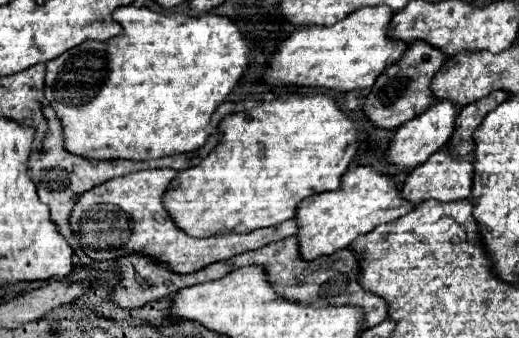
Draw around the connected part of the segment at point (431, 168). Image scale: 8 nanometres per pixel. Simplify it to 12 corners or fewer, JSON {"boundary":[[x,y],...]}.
{"boundary":[[449,148],[413,168],[401,188],[411,204],[469,198],[473,164]]}

